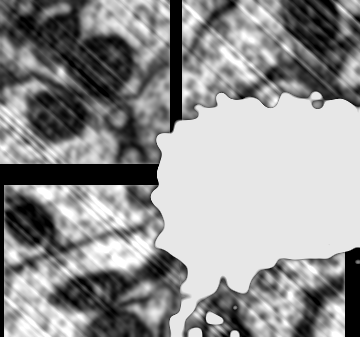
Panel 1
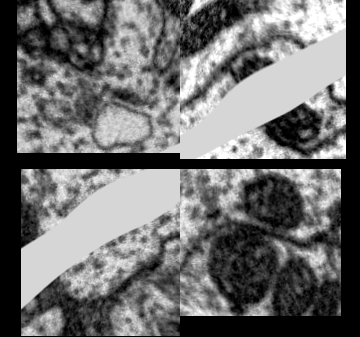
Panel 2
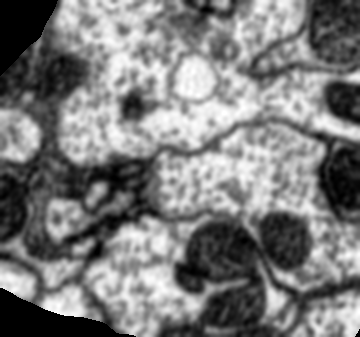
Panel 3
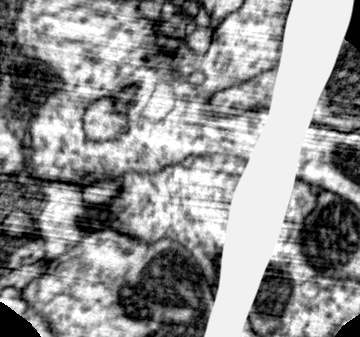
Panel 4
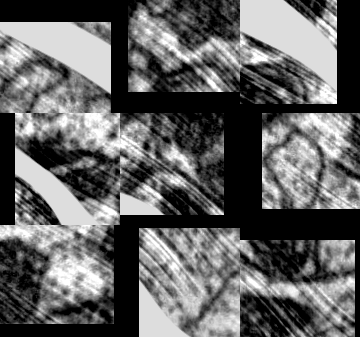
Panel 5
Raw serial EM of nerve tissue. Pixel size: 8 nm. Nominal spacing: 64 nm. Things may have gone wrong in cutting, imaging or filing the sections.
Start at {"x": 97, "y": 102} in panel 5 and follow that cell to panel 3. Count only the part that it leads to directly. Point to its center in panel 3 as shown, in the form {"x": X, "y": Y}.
{"x": 223, "y": 4}

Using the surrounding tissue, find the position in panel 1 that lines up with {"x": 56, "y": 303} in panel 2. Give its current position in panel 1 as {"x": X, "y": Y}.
{"x": 331, "y": 92}

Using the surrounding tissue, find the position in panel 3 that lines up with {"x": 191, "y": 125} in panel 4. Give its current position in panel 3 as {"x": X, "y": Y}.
{"x": 234, "y": 99}

